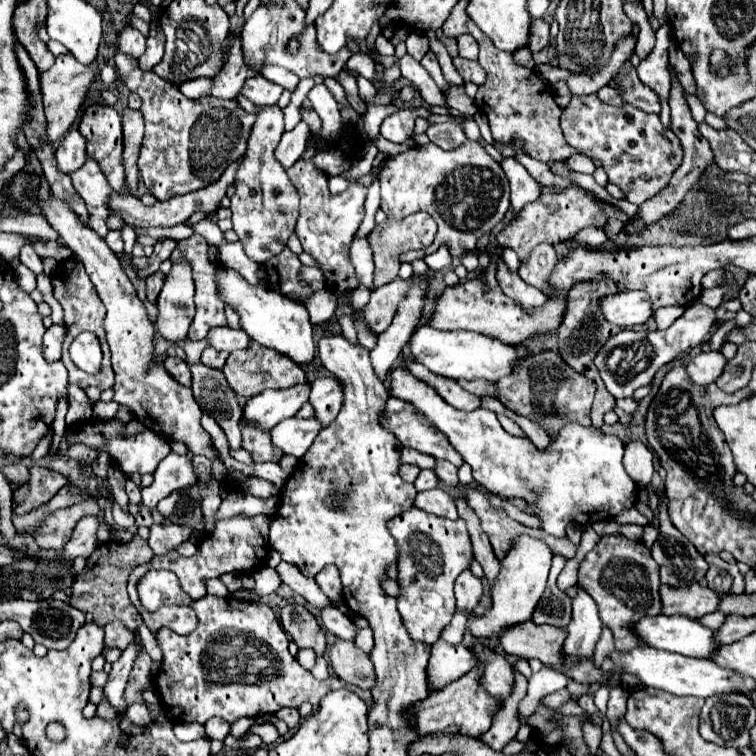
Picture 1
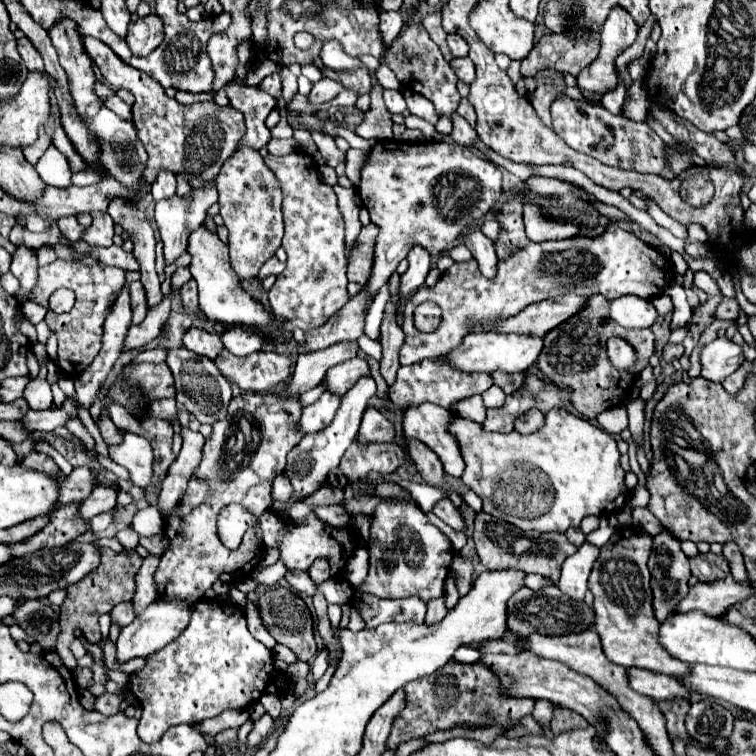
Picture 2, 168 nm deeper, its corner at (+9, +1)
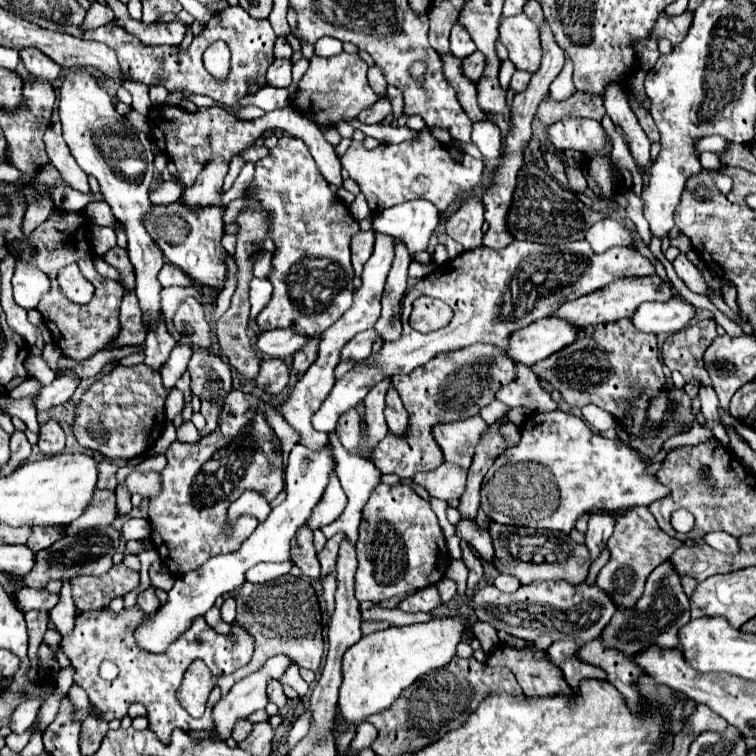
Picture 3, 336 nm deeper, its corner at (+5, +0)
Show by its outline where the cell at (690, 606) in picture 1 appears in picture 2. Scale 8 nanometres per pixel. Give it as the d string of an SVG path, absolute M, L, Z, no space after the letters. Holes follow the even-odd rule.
M731 576L713 584L697 582L695 586L689 588L689 594L679 602L677 610L681 612L701 610L707 612L709 616L721 616L729 606L745 600L751 594L753 594L751 584L735 582Z

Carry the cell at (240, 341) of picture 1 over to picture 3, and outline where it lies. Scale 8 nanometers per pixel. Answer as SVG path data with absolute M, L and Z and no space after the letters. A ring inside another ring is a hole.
M273 329L273 331L263 331L257 337L257 349L269 357L289 357L303 349L307 345L309 337L303 337L299 333L291 333L291 329Z

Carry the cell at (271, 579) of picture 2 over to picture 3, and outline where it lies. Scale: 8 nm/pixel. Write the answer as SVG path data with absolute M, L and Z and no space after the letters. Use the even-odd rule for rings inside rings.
M331 473L327 489L323 491L323 497L319 499L319 503L315 505L311 517L309 517L309 527L311 529L321 529L329 523L333 523L345 509L347 505L347 497L339 485L339 479L335 473Z

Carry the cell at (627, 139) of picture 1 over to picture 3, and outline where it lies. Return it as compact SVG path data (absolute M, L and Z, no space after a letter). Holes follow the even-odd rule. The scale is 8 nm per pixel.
M565 117L547 127L547 139L559 151L601 151L605 137L607 133L601 123L585 117Z

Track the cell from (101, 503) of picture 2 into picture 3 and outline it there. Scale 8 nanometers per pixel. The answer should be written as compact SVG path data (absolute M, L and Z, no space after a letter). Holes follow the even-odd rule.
M133 471L133 473L127 477L127 487L129 487L131 493L139 493L139 495L143 495L145 499L157 497L157 495L159 495L159 489L161 489L159 473L155 473L155 471L149 471L149 473Z

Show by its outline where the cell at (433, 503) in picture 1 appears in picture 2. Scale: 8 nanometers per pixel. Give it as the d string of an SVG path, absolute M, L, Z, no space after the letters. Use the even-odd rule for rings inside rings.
M441 498L435 506L433 506L433 510L431 510L435 516L439 516L445 524L449 524L451 528L455 528L455 530L463 530L465 528L465 524L463 524L463 518L461 518L461 514L459 514L459 510L451 504L451 500L449 498Z

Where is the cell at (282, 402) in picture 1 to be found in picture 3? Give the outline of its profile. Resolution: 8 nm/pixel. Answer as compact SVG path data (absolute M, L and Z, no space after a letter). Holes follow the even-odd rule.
M367 329L363 333L357 333L341 351L341 359L355 359L355 361L361 361L365 359L367 355L371 355L371 347L375 341L383 341L381 333L377 329Z

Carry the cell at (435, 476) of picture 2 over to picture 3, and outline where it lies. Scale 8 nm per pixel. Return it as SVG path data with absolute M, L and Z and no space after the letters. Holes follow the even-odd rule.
M391 385L387 389L387 405L385 405L385 419L387 419L387 425L393 433L401 435L407 431L407 421L409 421L409 415L401 403L401 397L399 393L395 391L395 387Z

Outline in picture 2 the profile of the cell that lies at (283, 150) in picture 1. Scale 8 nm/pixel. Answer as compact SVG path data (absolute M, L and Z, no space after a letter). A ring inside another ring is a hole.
M321 78L317 84L313 84L313 90L311 94L307 96L309 98L309 104L319 110L319 106L331 102L343 88L343 84L339 84L337 80L331 80L331 78Z

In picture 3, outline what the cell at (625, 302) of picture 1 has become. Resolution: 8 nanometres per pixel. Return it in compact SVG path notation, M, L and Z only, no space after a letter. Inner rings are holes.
M683 299L663 303L643 303L631 317L635 327L645 333L675 333L687 327L697 315L697 309Z

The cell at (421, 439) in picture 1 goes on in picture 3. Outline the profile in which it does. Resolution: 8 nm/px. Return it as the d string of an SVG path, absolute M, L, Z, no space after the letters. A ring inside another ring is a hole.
M471 417L447 425L435 425L433 437L441 447L445 461L469 469L475 455L475 445L485 431L487 423L481 417Z

